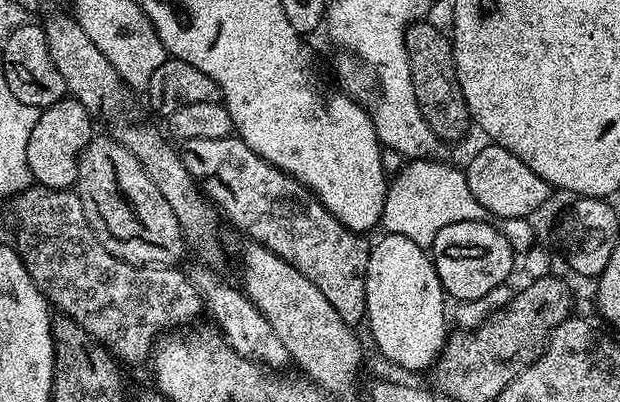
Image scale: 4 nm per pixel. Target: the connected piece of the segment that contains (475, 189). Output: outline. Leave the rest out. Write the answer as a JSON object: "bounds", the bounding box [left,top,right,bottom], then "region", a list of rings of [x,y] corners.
{"bounds":[464,143,552,219],"region":[[[487,143],[480,149],[464,168],[467,185],[485,213],[496,215],[497,219],[522,217],[527,219],[552,194],[551,185],[534,174],[520,158],[510,154],[504,147]]]}

